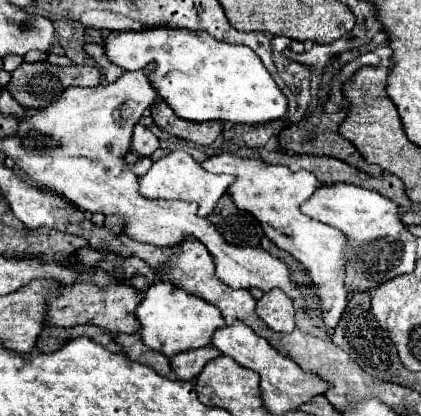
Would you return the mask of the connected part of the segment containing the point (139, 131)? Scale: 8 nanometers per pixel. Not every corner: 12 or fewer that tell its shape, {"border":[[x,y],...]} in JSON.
{"border":[[137,125],[131,149],[143,157],[159,149],[159,139]]}

